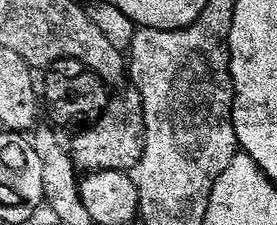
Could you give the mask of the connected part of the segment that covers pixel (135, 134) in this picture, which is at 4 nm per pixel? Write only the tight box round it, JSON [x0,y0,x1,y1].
[70,86,145,174]

